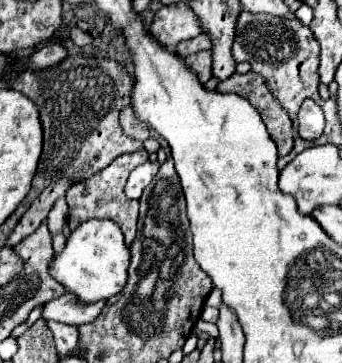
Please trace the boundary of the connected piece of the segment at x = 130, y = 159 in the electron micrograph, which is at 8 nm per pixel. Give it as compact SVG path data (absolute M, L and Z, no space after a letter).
M140 150L140 152L132 152L132 154L124 154L124 156L118 156L112 164L108 164L106 168L102 168L100 172L96 172L94 176L90 176L88 180L84 182L78 182L74 184L68 192L66 192L66 202L70 206L70 212L68 212L68 226L70 230L76 228L78 224L90 220L90 218L108 218L108 220L114 220L124 236L126 236L126 244L130 246L130 242L134 240L136 236L136 218L138 218L138 200L128 200L124 196L124 184L128 180L128 174L138 166L138 164L144 164L148 162L148 152L146 150Z

